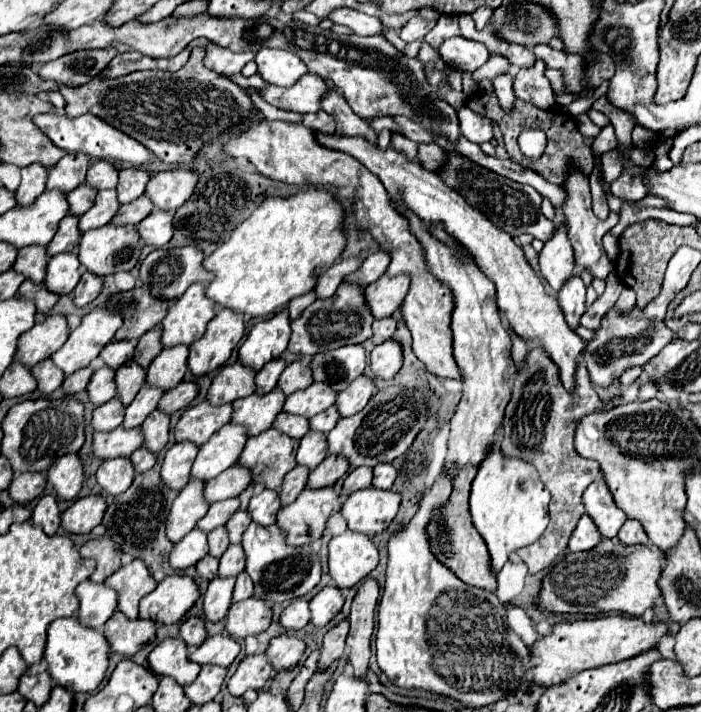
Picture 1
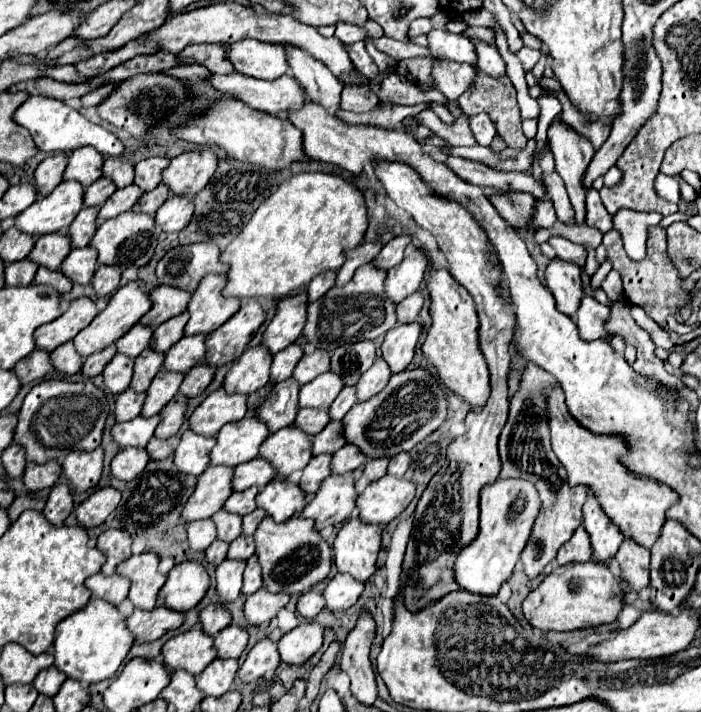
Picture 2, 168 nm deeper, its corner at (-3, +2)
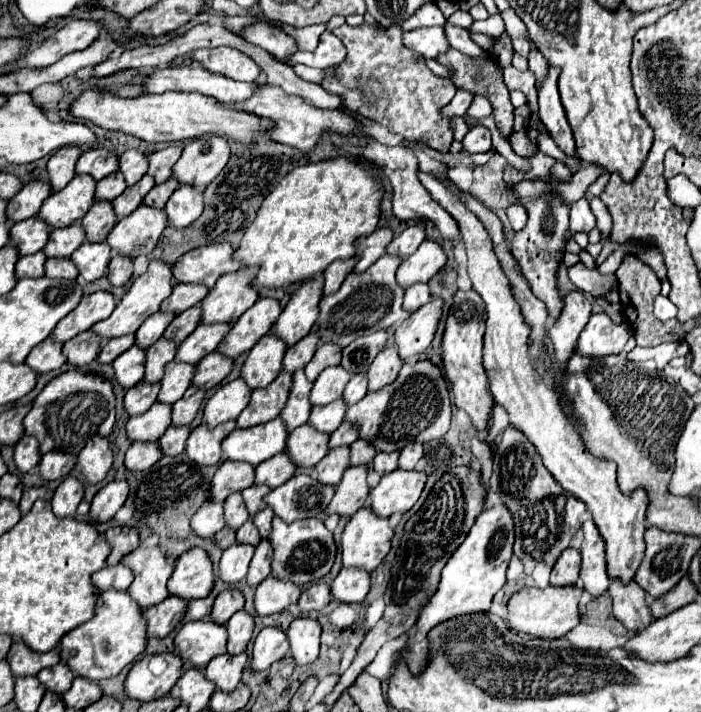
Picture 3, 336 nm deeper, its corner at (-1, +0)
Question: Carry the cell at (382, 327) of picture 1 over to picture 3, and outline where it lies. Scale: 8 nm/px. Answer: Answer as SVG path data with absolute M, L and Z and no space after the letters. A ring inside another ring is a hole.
M413 284L405 290L403 308L413 312L413 310L419 310L419 306L425 306L429 300L431 300L431 296L429 296L427 284Z

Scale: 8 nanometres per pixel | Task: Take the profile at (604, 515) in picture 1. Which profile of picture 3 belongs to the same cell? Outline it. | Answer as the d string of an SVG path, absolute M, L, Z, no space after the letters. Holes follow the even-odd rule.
M593 520L583 524L583 544L581 544L581 582L583 588L597 596L609 588L611 578L607 578L607 560L605 560L605 542Z

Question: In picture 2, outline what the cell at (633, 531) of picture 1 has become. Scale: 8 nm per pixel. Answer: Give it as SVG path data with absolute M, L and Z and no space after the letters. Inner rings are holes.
M625 540L617 552L617 562L621 568L621 580L627 582L625 594L639 592L649 586L649 550L633 544L633 540Z

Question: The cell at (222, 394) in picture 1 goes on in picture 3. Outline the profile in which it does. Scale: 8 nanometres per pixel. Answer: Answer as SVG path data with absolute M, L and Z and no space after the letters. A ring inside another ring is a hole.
M275 334L263 336L249 350L241 366L241 378L245 380L245 384L251 390L255 390L255 388L263 388L269 382L273 382L277 374L281 372L281 360L283 360L285 350L287 350L285 342L277 338Z

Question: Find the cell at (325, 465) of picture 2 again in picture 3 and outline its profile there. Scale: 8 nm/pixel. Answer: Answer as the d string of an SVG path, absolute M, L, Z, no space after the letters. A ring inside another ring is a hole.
M339 446L339 448L331 448L329 454L315 466L315 474L319 482L327 486L337 486L337 482L341 480L347 468L349 468L349 448Z

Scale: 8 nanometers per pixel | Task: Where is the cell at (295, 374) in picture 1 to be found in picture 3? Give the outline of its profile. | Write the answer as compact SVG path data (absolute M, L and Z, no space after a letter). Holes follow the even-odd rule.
M321 344L311 358L311 362L305 366L305 376L309 382L313 382L325 368L337 366L341 360L341 348L335 344Z

